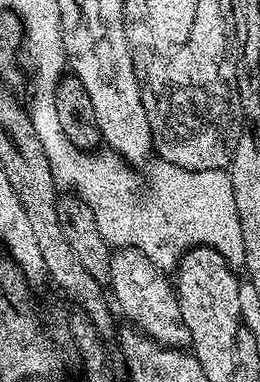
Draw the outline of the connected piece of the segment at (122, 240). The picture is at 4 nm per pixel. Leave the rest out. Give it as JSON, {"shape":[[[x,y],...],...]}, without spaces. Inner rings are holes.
{"shape":[[[56,113],[47,114],[45,120],[32,120],[32,126],[39,142],[42,143],[43,150],[46,151],[58,187],[72,190],[83,198],[83,202],[87,202],[87,206],[91,206],[95,222],[99,222],[99,234],[103,234],[103,238],[114,249],[137,248],[143,254],[147,254],[147,258],[151,258],[151,262],[155,262],[155,266],[166,274],[176,269],[181,257],[190,248],[198,246],[214,248],[216,252],[223,254],[225,261],[234,270],[244,269],[243,226],[239,222],[239,210],[235,210],[235,190],[231,190],[231,178],[226,169],[192,172],[158,159],[153,162],[155,164],[148,165],[149,173],[140,184],[129,173],[132,172],[130,165],[116,152],[105,148],[86,150],[75,146],[65,134]]]}

